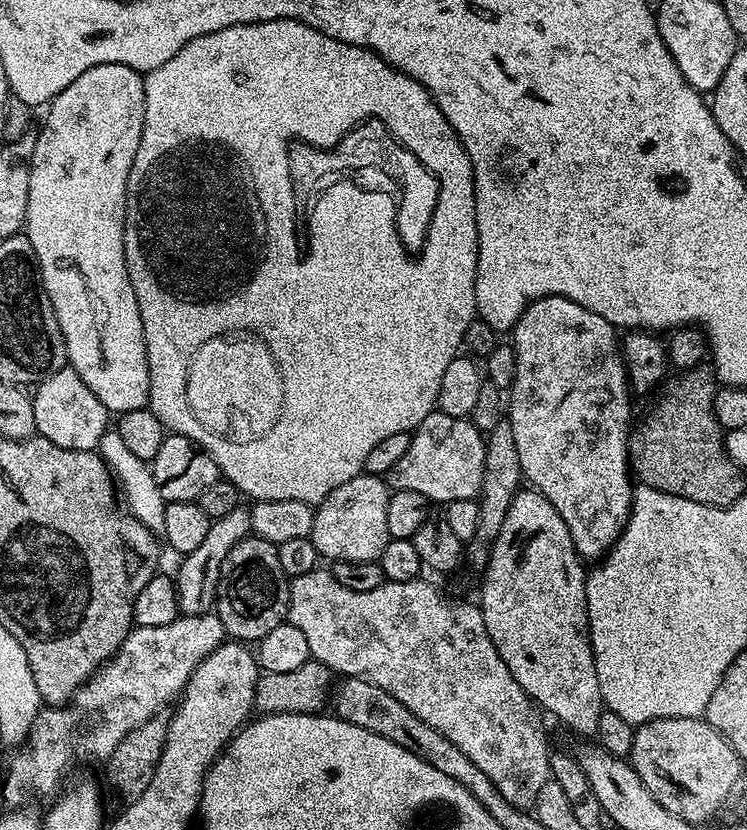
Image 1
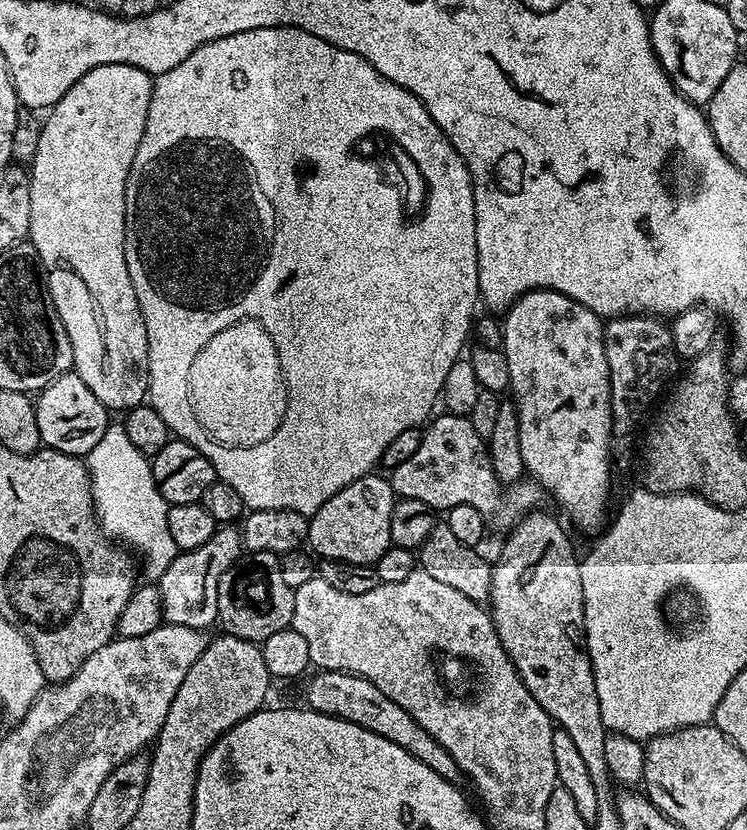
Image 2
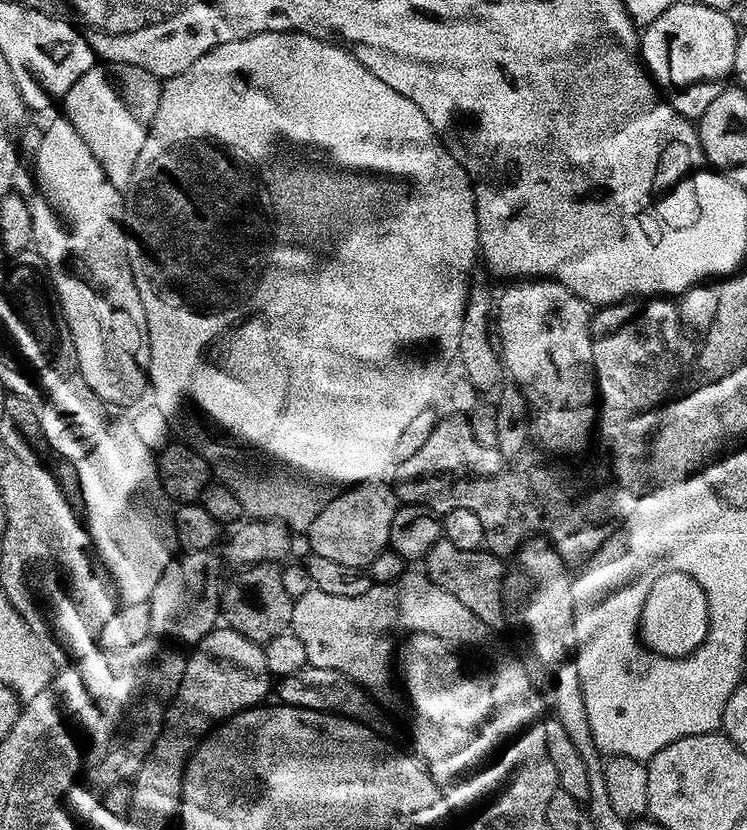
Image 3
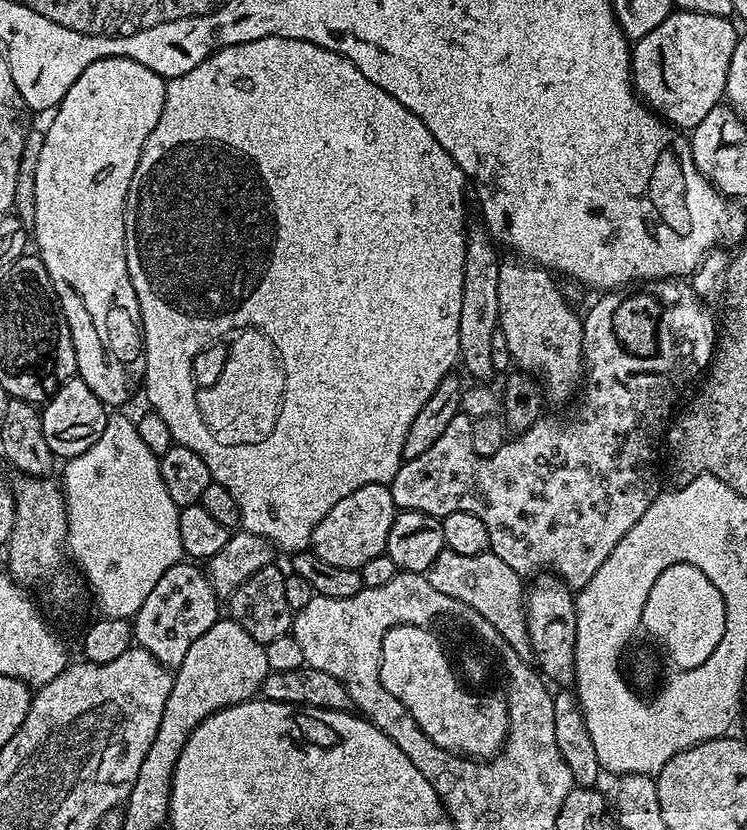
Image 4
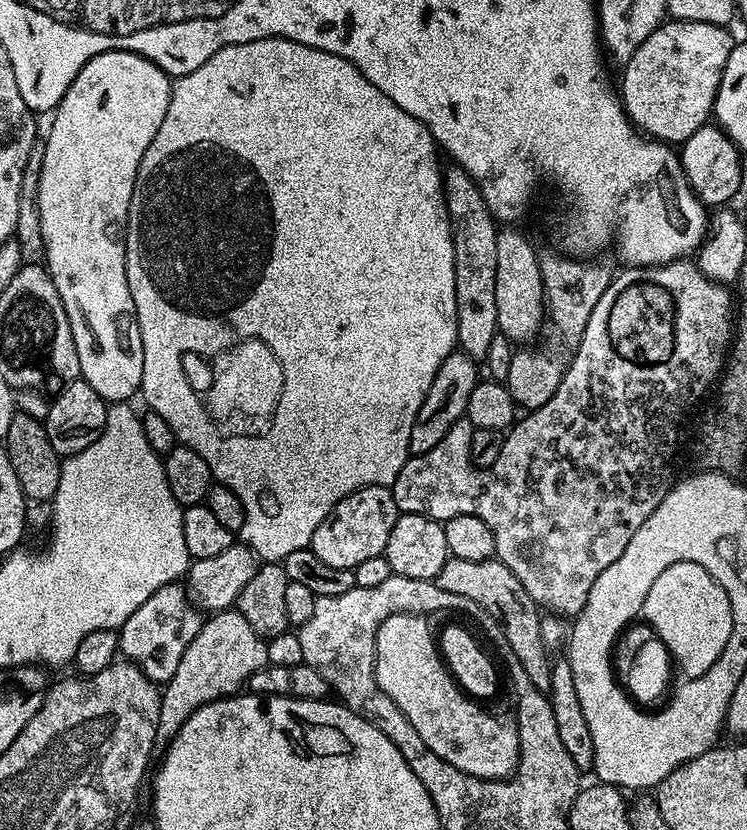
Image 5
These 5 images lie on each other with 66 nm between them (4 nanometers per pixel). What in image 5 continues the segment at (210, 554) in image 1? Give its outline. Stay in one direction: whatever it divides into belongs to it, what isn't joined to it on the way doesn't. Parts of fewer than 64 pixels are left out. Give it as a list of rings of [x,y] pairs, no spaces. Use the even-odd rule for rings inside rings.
[[[177,582],[162,586],[126,622],[120,629],[119,655],[125,661],[131,662],[140,668],[150,678],[152,683],[163,686],[170,678],[174,678],[174,670],[178,670],[178,662],[182,662],[182,654],[186,654],[186,646],[194,642],[194,634],[205,622],[201,609],[194,606],[190,593],[183,583]]]

